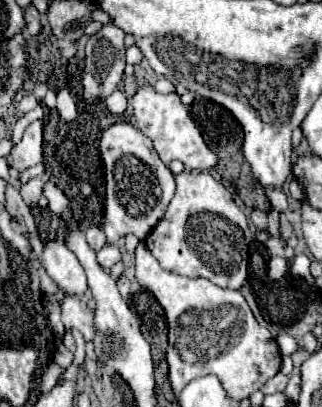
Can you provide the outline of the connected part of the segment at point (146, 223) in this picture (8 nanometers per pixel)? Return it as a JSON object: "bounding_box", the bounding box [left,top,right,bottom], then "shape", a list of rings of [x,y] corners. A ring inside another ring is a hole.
{"bounding_box":[100,122,176,244],"shape":[[[116,122],[104,130],[100,138],[100,154],[106,178],[106,208],[104,234],[108,244],[116,244],[126,234],[136,234],[140,240],[162,220],[168,202],[174,196],[176,182],[170,168],[154,152],[152,140],[138,132],[130,122]]]}

